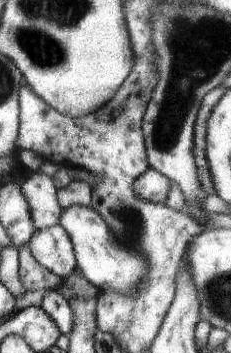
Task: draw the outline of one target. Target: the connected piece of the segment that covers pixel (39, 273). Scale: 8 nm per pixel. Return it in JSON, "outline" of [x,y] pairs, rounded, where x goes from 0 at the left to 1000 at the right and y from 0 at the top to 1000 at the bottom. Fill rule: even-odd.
{"outline":[[[117,688],[78,700],[78,788],[117,827],[251,816],[268,793],[143,734]]]}

